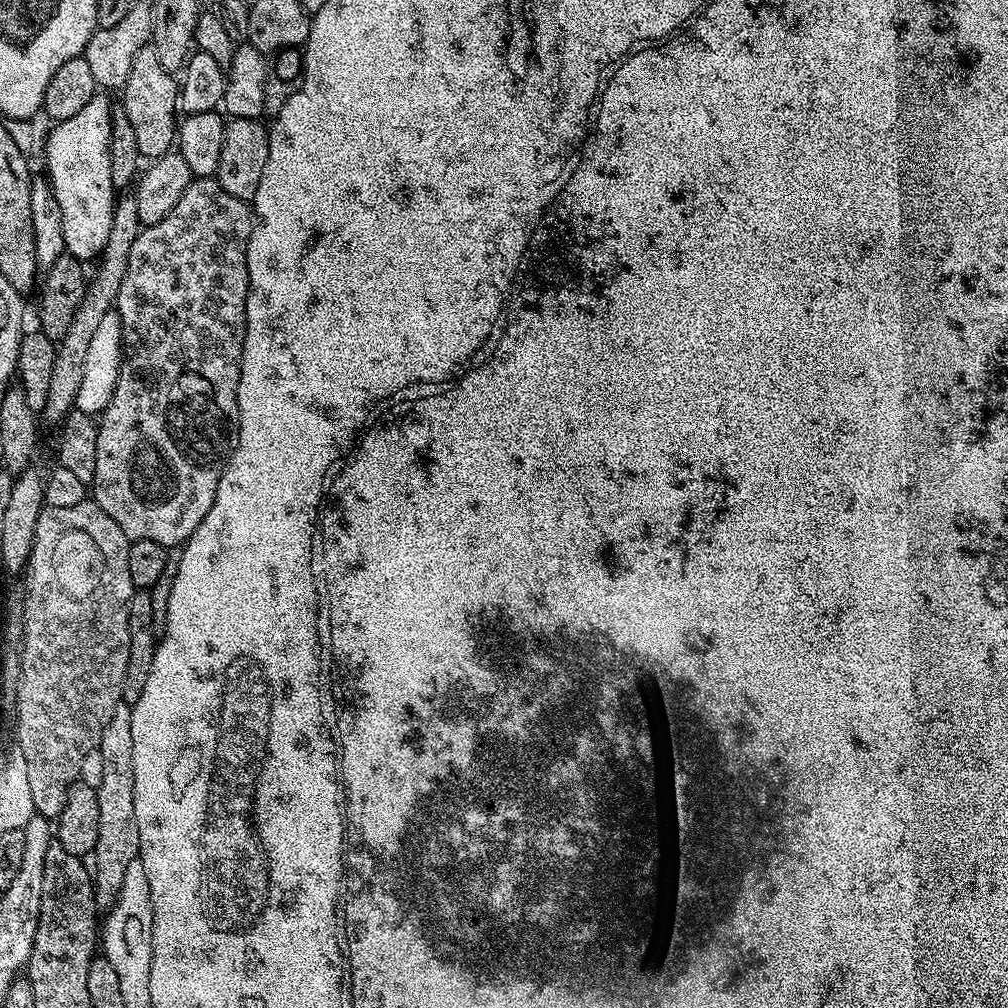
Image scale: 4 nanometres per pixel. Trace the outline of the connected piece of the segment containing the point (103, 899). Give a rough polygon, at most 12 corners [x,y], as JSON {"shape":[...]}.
{"shape":[[132,710],[102,730],[92,875],[97,909],[139,859]]}

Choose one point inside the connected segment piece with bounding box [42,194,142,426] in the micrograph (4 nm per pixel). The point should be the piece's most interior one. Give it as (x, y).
(100, 298)

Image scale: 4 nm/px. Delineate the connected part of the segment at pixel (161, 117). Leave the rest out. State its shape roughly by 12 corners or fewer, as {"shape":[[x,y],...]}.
{"shape":[[138,47],[122,106],[141,157],[173,151],[178,80]]}

